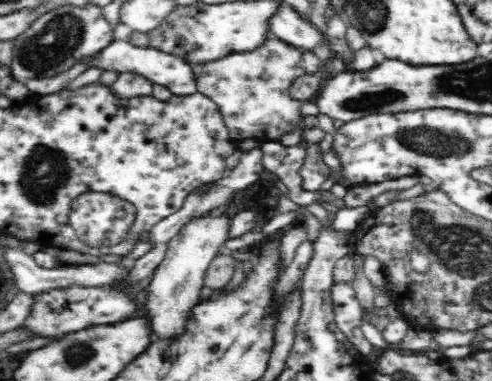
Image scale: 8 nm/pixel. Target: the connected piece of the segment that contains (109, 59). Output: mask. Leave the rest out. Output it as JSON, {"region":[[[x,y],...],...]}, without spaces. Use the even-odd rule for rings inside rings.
{"region":[[[119,39],[112,41],[100,52],[96,52],[96,56],[92,54],[92,56],[84,56],[82,59],[88,60],[88,64],[94,66],[94,68],[102,68],[102,70],[108,70],[108,72],[118,72],[119,75],[128,73],[144,77],[153,84],[166,86],[173,95],[188,96],[197,91],[196,79],[193,75],[195,68],[184,62],[184,59],[162,52],[157,48],[136,46]]]}

